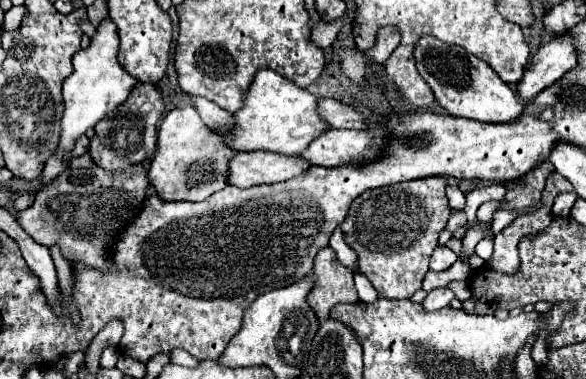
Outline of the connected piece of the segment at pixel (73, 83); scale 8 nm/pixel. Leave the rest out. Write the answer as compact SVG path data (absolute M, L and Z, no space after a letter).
M107 16L101 20L97 26L95 36L91 38L89 48L79 50L73 56L73 74L65 78L63 82L63 98L65 98L65 114L63 114L63 132L61 132L61 142L59 148L55 150L57 156L63 156L69 152L75 144L75 140L87 132L87 128L95 126L105 114L113 112L129 94L131 90L139 84L139 80L133 80L125 68L121 68L117 60L119 52L119 34L117 26L111 22Z

